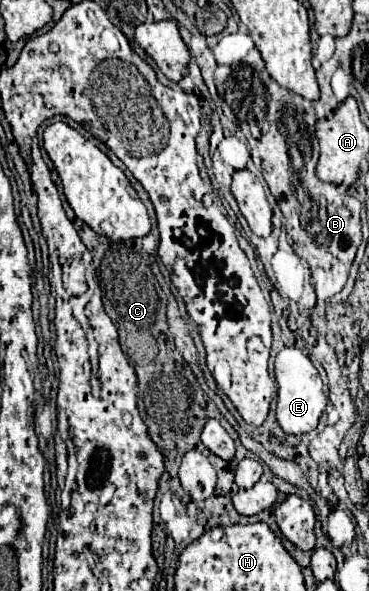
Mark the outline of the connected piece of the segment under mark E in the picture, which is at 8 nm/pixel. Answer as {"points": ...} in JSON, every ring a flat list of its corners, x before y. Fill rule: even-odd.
{"points":[[285,347,275,357,275,377,279,385,279,397,277,397,277,423,285,433,303,435,317,427,321,415,325,413,327,397,323,393,321,377,311,363,311,359,297,347]]}

